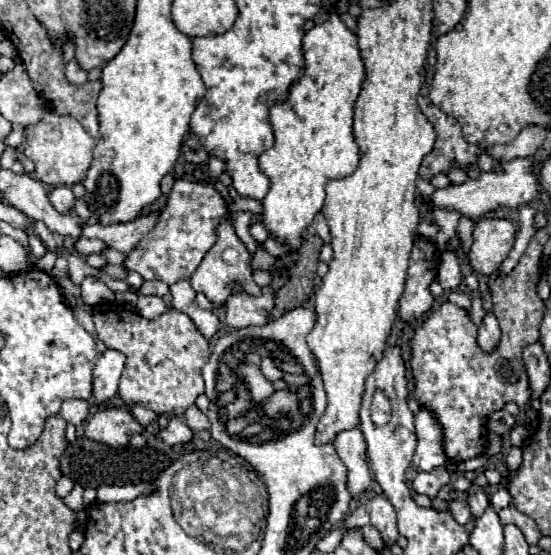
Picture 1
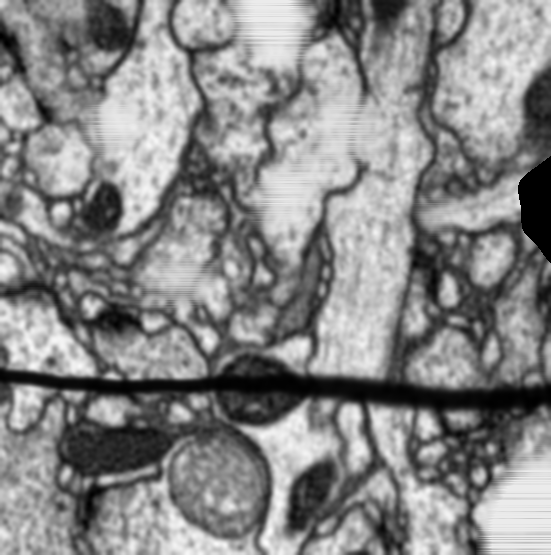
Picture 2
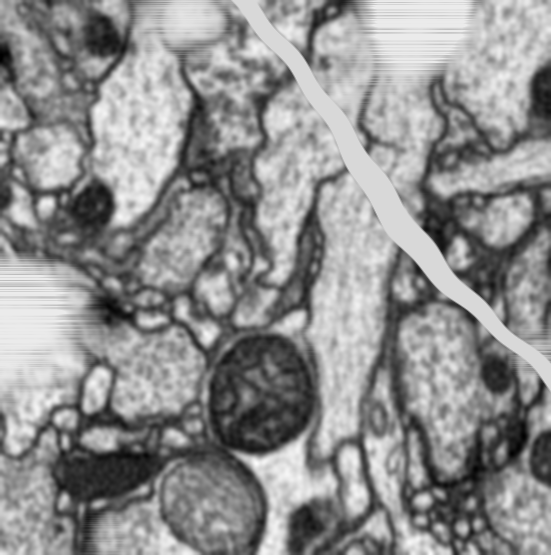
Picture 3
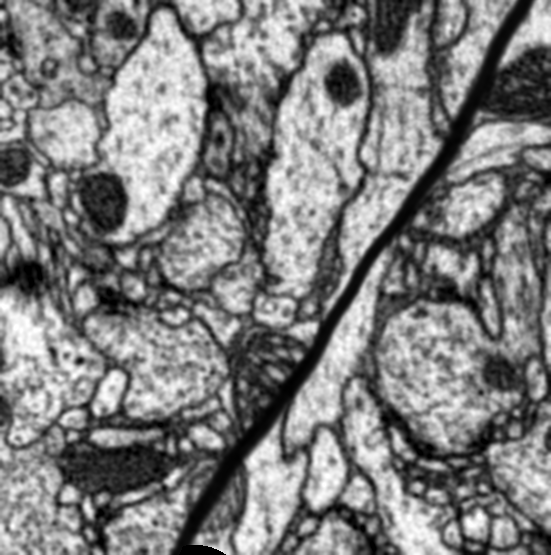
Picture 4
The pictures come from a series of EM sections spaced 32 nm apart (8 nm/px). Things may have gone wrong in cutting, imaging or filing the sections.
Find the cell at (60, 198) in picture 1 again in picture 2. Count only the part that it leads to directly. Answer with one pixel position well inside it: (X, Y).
(62, 213)

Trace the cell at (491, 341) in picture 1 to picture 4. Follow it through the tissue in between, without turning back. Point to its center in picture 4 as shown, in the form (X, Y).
(490, 313)

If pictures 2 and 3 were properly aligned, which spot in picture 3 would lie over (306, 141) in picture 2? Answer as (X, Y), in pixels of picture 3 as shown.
(301, 130)

